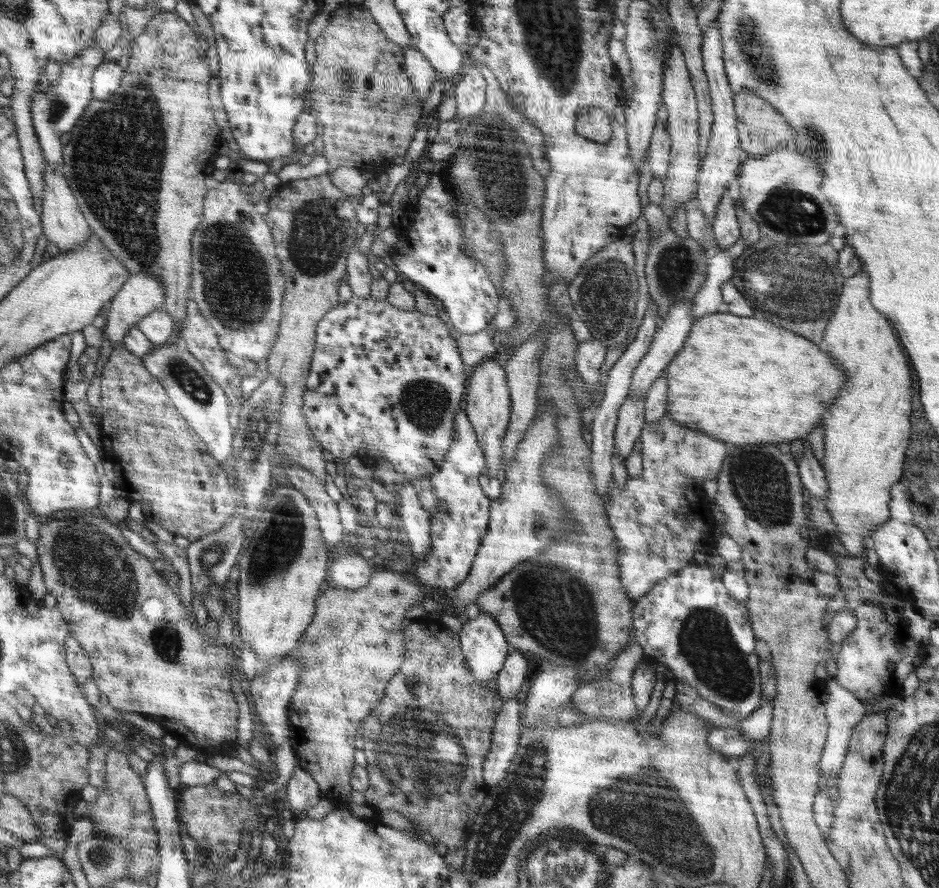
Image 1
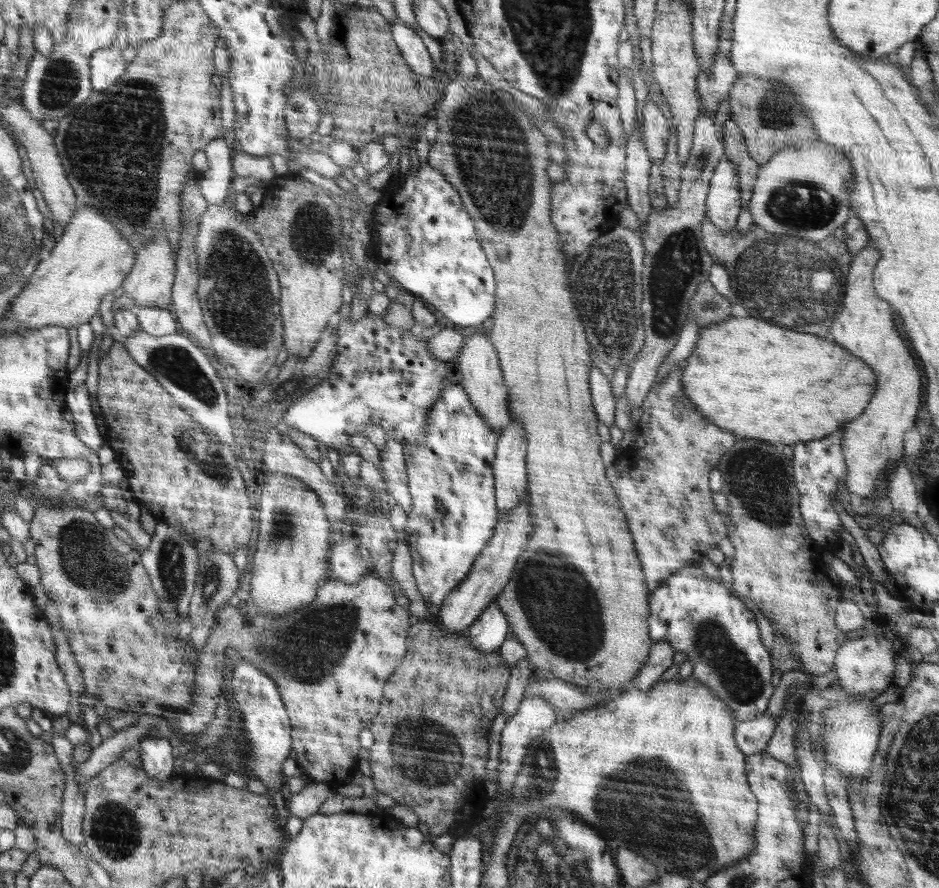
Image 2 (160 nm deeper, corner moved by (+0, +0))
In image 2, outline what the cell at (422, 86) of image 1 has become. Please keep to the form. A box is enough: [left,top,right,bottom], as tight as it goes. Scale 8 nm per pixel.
[392,18,434,77]

